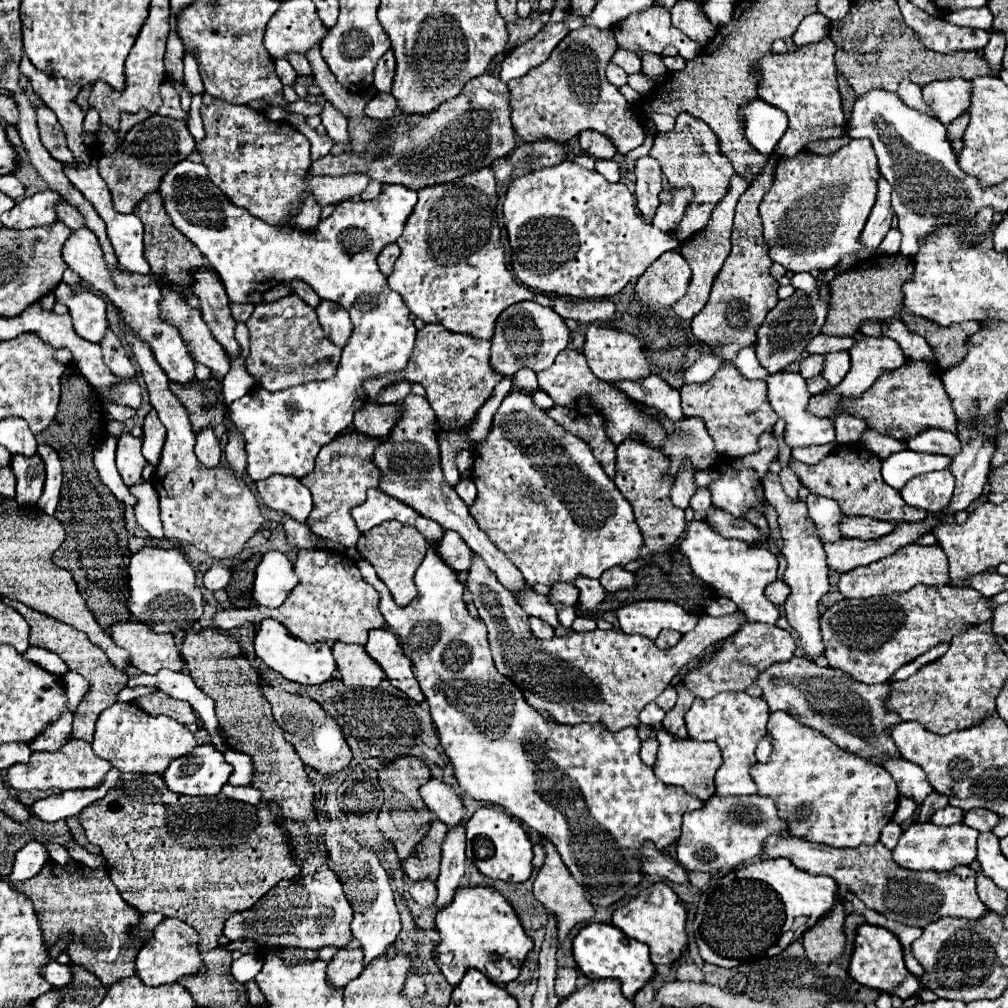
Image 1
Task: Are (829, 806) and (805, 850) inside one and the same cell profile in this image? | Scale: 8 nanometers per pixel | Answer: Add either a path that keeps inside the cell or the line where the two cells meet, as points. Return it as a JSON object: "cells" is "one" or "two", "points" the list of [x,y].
{"cells":"two","points":[[791,834],[794,837],[803,838],[803,840],[813,841],[814,843],[831,845],[839,848],[856,848],[863,844],[872,846],[880,842]]}

